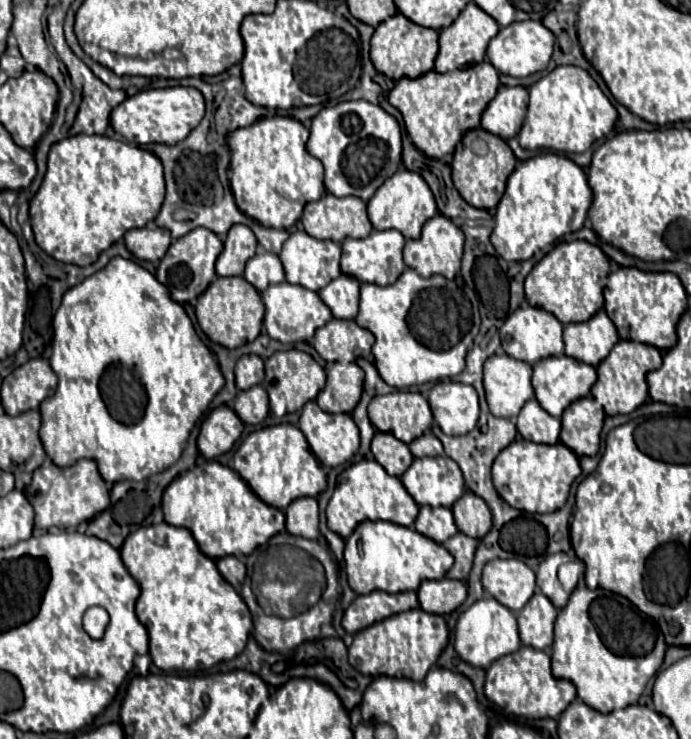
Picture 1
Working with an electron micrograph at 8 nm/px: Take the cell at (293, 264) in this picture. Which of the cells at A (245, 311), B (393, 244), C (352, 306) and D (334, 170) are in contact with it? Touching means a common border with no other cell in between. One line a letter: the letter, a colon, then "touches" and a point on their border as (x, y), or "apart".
A: apart
B: touches (340, 258)
C: touches (329, 281)
D: apart

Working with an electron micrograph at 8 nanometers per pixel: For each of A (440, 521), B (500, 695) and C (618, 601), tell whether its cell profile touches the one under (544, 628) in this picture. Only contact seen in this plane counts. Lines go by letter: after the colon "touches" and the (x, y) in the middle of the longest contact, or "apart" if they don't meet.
A: apart
B: touches (535, 647)
C: touches (553, 630)

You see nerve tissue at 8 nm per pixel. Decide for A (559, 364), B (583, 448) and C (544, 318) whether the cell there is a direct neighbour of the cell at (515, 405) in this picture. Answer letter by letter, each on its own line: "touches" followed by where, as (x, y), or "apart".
A: touches (531, 382)
B: apart
C: touches (516, 359)

